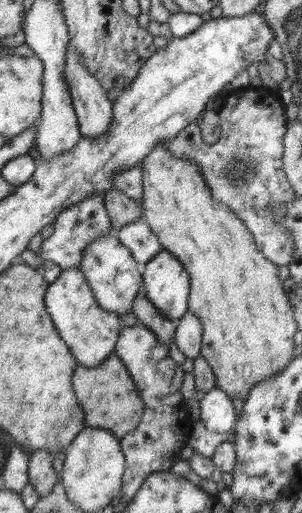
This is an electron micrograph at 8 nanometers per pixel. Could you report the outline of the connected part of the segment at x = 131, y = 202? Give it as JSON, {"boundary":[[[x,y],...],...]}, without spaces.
{"boundary":[[[113,187],[103,195],[105,208],[110,216],[111,230],[114,232],[126,224],[143,219],[143,208],[135,199]]]}

